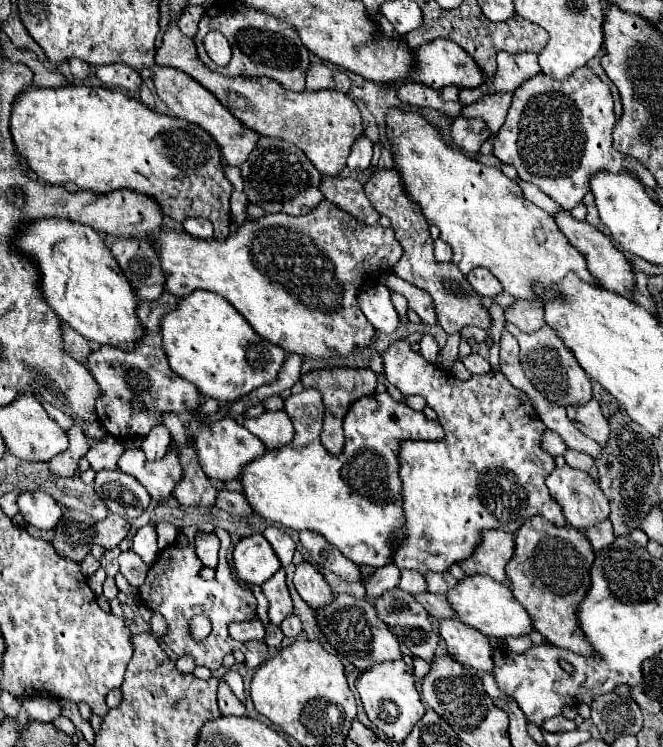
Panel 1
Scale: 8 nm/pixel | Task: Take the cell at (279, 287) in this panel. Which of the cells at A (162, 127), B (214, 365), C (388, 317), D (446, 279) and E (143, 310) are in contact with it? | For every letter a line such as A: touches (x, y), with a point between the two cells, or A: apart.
A: touches (220, 239)
B: touches (239, 313)
C: touches (360, 309)
D: touches (399, 245)
E: touches (172, 294)

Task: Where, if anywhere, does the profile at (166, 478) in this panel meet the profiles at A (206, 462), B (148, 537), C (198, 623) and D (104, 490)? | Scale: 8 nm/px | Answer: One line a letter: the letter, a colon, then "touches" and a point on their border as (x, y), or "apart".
A: apart
B: apart
C: apart
D: touches (137, 481)

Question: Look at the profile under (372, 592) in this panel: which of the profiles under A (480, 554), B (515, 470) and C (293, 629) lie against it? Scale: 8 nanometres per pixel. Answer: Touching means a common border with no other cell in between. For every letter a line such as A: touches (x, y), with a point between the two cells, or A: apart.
A: apart
B: touches (396, 565)
C: apart

